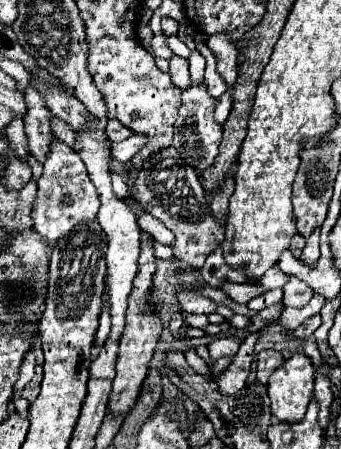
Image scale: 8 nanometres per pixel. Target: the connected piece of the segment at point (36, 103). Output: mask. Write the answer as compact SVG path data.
M33 86L27 88L25 102L29 108L27 118L25 118L25 134L29 138L29 152L43 164L49 154L49 144L53 140L53 134L49 128L51 112L45 108L41 94L33 90Z

